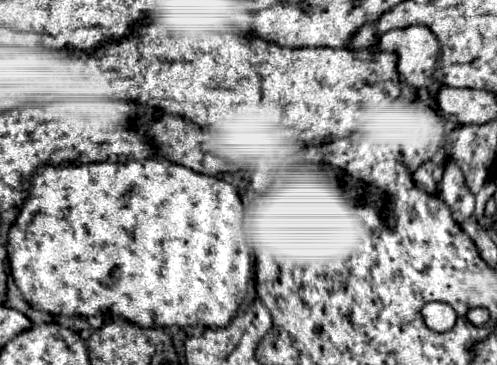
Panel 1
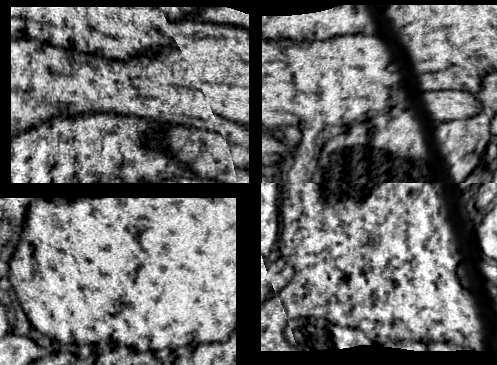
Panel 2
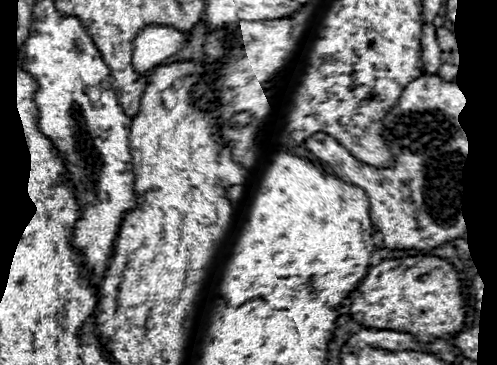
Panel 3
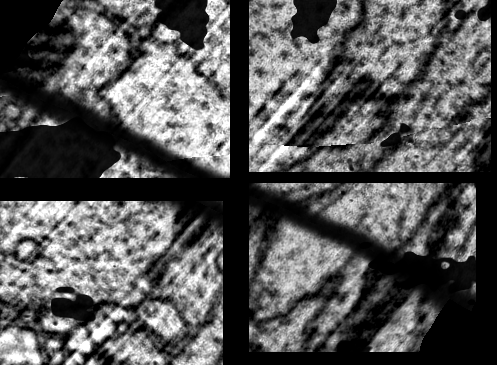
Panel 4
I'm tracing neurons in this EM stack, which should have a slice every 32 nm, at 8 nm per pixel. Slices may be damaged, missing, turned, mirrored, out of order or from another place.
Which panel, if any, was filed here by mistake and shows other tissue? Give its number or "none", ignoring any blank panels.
none

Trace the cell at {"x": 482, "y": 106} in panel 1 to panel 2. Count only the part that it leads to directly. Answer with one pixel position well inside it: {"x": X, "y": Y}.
{"x": 439, "y": 105}

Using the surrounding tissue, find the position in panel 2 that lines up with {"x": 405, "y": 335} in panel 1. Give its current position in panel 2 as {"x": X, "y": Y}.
{"x": 439, "y": 293}

